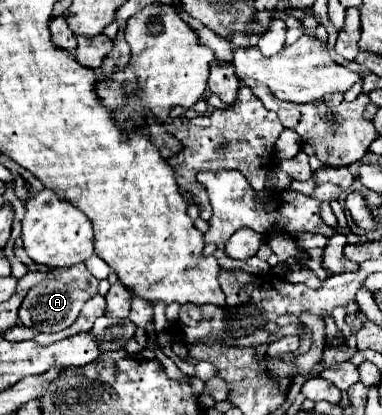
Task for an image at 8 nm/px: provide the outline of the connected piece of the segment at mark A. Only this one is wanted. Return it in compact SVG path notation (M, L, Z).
M83 263L67 267L63 269L61 277L49 277L47 281L29 289L19 309L19 321L35 331L63 331L77 319L83 303L97 293L97 283L99 281L87 271Z

